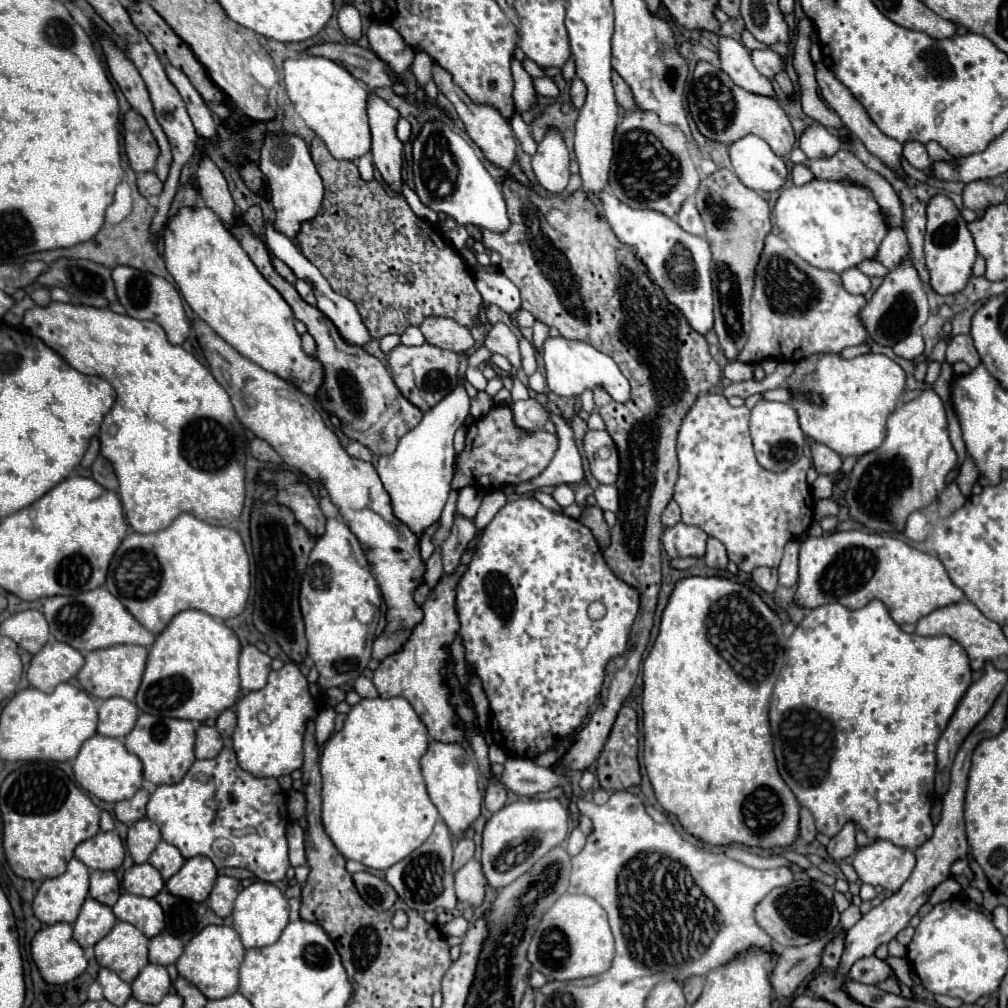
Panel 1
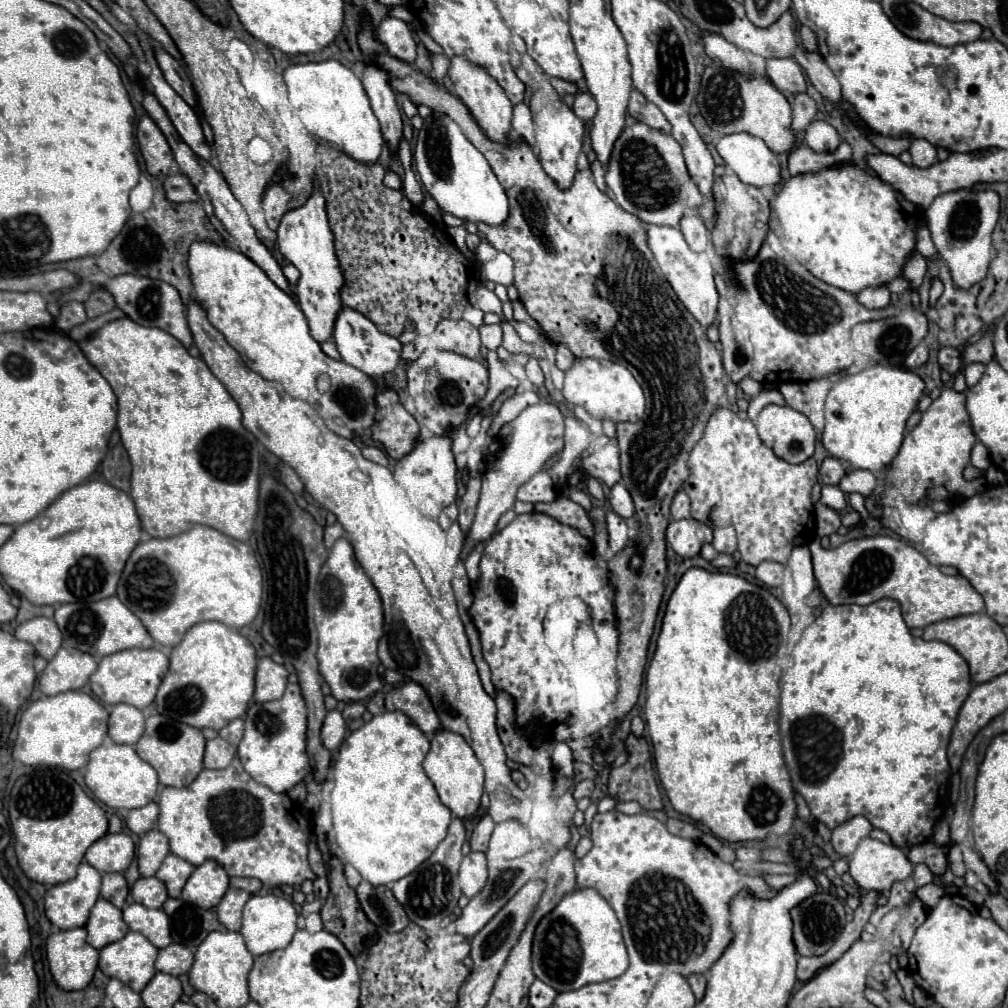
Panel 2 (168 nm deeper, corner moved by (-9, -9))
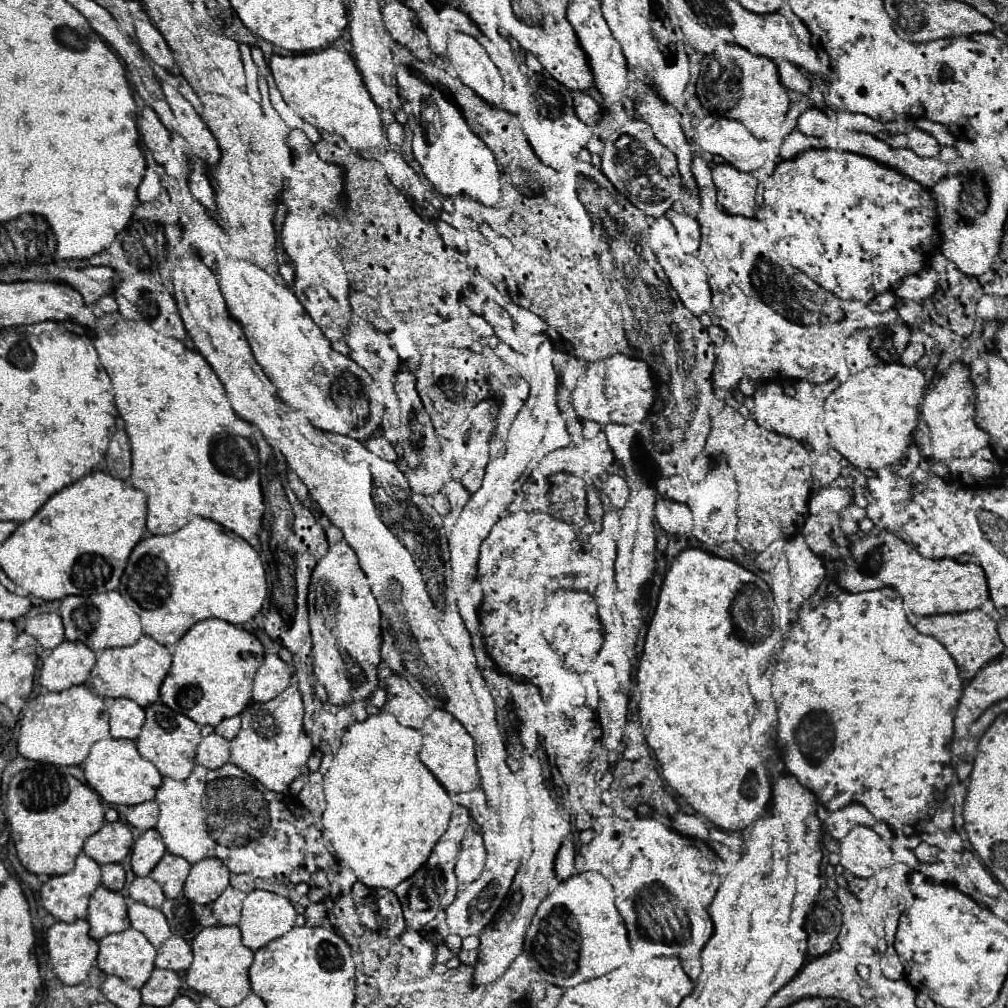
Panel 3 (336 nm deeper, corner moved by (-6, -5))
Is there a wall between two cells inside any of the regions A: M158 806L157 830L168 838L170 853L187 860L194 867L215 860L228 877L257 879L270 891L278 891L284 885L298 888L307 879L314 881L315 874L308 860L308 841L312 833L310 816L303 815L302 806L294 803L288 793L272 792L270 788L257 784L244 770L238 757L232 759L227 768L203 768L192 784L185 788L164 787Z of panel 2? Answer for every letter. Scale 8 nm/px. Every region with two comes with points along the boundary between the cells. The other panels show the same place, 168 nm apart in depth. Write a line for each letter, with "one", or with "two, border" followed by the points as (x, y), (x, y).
A: one

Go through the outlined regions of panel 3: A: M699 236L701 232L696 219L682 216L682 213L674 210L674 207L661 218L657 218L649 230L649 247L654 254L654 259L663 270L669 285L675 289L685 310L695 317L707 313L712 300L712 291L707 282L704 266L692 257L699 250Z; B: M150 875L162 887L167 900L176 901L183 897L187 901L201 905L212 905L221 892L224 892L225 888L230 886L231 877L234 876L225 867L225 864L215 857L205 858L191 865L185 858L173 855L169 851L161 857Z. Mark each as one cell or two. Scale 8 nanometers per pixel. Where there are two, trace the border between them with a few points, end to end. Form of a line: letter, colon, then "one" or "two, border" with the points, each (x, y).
A: two, border (664, 216), (676, 231), (679, 248), (685, 254), (691, 256)
B: two, border (192, 865), (188, 869), (188, 874), (183, 884), (182, 896)

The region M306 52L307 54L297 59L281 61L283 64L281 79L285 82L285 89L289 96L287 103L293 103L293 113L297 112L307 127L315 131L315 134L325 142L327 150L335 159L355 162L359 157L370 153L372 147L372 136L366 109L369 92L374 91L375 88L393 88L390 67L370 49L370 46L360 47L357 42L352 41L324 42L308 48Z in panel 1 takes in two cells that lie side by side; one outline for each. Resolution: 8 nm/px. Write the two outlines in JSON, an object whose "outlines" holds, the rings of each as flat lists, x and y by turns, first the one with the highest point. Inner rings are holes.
{"outlines":[[[352,41,324,42,306,51,308,55,327,57,345,67,355,79,362,81,371,91,375,88,392,87,393,77,390,67,369,47,360,47]],[[304,54,281,64,281,79,289,96,287,103,293,103,293,113,297,112,307,127,325,142,329,153,335,159,353,162,370,153,372,136,366,109,370,88,327,57]]]}

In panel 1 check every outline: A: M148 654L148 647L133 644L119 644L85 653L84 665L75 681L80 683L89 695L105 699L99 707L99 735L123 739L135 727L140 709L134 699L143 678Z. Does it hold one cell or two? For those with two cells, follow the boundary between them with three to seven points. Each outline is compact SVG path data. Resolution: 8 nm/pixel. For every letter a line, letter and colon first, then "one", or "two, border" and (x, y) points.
A: two, border (105, 699), (111, 696), (122, 696), (133, 701)

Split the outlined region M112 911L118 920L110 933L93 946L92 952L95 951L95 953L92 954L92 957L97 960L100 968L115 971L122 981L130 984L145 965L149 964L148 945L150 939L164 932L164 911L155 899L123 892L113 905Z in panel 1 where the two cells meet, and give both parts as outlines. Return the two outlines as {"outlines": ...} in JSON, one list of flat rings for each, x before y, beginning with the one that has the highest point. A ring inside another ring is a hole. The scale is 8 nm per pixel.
{"outlines":[[[122,892,112,911,118,921,131,923,149,939,164,932,163,907,155,899]],[[116,921,110,933,93,946,92,957,100,968,111,969,122,981,132,983,148,961,150,939,137,927]]]}

